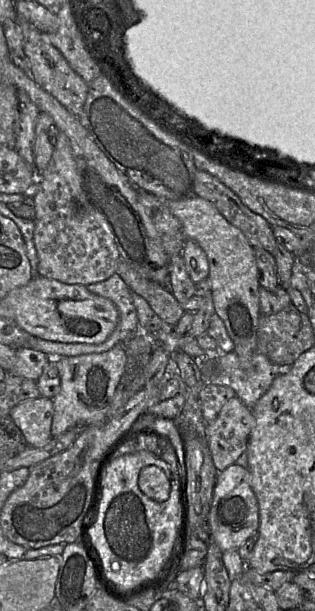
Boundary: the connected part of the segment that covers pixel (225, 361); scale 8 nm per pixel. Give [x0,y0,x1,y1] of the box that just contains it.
[193,315,290,408]

